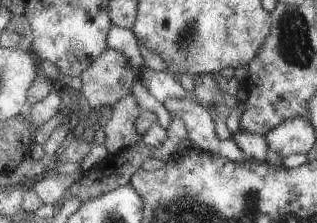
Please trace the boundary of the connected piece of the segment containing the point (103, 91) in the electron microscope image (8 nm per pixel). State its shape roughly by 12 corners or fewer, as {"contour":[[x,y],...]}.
{"contour":[[105,49],[81,74],[80,93],[101,115],[131,93],[127,58]]}

